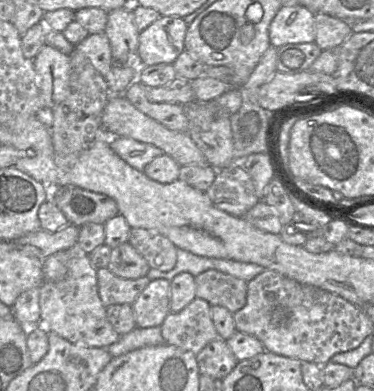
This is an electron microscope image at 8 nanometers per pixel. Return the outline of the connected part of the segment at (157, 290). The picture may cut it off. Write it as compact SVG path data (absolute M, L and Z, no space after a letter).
M163 278L150 281L132 303L138 328L161 326L170 313L170 282Z

